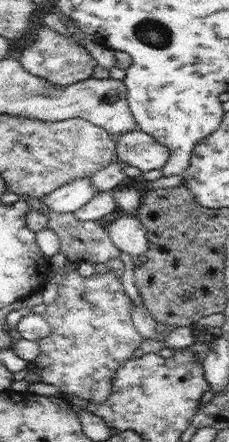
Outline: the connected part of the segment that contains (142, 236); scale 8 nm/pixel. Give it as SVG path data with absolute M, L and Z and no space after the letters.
M124 215L107 225L108 236L121 250L130 253L136 262L139 255L145 255L148 246L147 228L138 217Z

